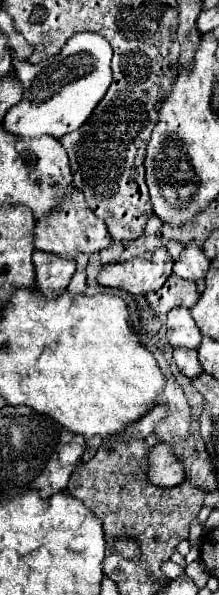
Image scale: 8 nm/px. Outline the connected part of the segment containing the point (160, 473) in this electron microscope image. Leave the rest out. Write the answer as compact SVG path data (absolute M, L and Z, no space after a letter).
M156 443L154 447L150 447L146 463L150 463L146 477L154 485L176 487L186 477L184 465L176 461L176 457L172 457L172 449L168 449L168 445L164 443Z

